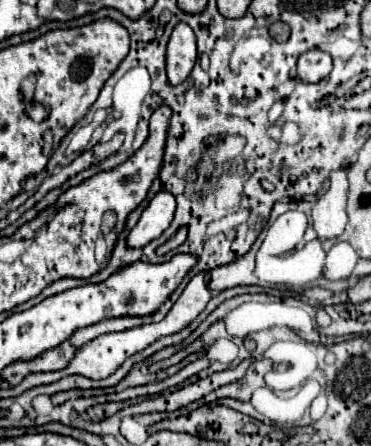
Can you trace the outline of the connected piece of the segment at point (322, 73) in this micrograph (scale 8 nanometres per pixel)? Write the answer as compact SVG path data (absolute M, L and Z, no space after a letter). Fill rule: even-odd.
M309 50L299 56L297 78L303 82L319 82L331 72L331 56L323 50Z

